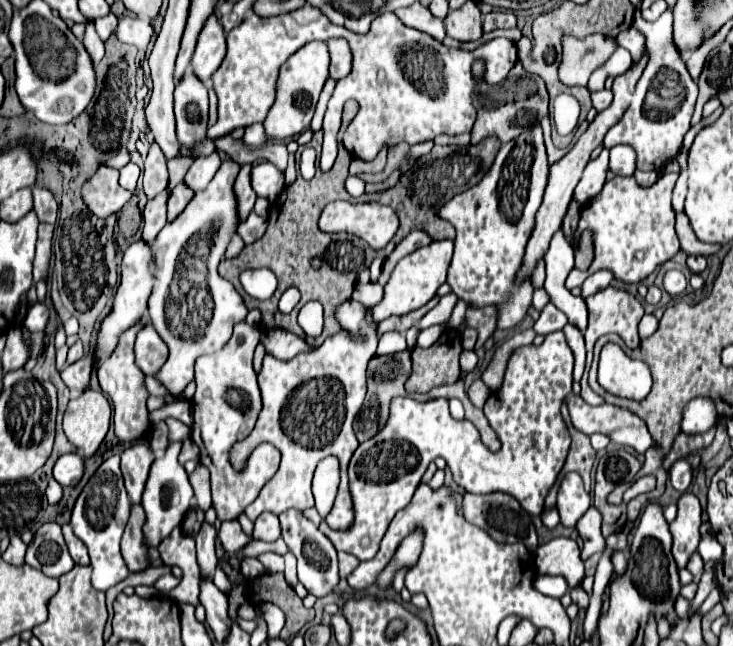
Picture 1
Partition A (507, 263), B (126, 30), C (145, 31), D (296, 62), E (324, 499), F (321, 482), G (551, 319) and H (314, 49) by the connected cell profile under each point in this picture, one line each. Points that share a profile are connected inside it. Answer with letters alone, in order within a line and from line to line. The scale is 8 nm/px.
A
B C
D H
E F
G

